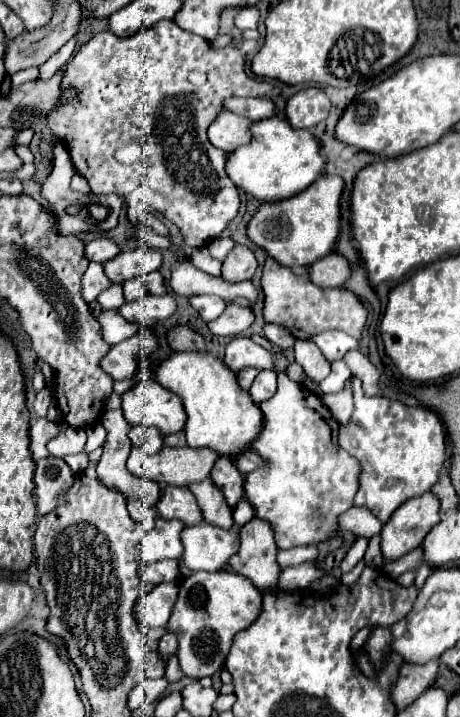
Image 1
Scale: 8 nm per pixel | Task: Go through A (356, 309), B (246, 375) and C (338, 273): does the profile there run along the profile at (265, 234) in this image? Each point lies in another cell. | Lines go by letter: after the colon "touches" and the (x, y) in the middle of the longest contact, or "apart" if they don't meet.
A: touches (279, 262)
B: apart
C: touches (321, 258)

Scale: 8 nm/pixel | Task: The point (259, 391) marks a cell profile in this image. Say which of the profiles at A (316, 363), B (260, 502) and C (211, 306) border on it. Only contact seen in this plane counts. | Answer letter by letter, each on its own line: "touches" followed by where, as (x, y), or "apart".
A: apart
B: touches (275, 390)
C: apart

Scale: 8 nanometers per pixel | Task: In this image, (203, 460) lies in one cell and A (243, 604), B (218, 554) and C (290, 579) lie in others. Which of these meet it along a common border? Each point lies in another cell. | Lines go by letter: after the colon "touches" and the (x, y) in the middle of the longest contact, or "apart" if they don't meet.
A: apart
B: apart
C: apart

